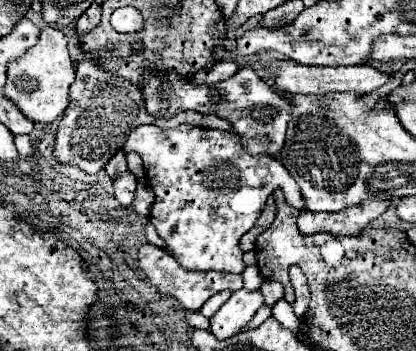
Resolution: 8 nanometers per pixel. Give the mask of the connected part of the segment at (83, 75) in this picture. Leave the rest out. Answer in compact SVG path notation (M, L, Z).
M82 55L82 61L76 69L76 81L70 89L70 105L58 125L54 155L58 161L74 163L86 173L98 173L124 147L128 135L136 127L154 121L162 129L172 129L180 123L192 123L200 127L202 115L196 111L182 111L172 119L156 119L146 113L140 89L136 85L132 85L124 77L118 77L114 71L96 67L92 57Z

